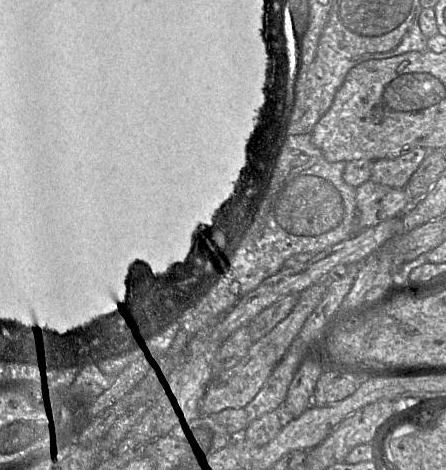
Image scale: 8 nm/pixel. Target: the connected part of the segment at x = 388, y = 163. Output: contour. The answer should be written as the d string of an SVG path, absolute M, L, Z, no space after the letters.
M416 147L394 159L376 160L370 180L391 188L405 188L427 153L425 148Z

